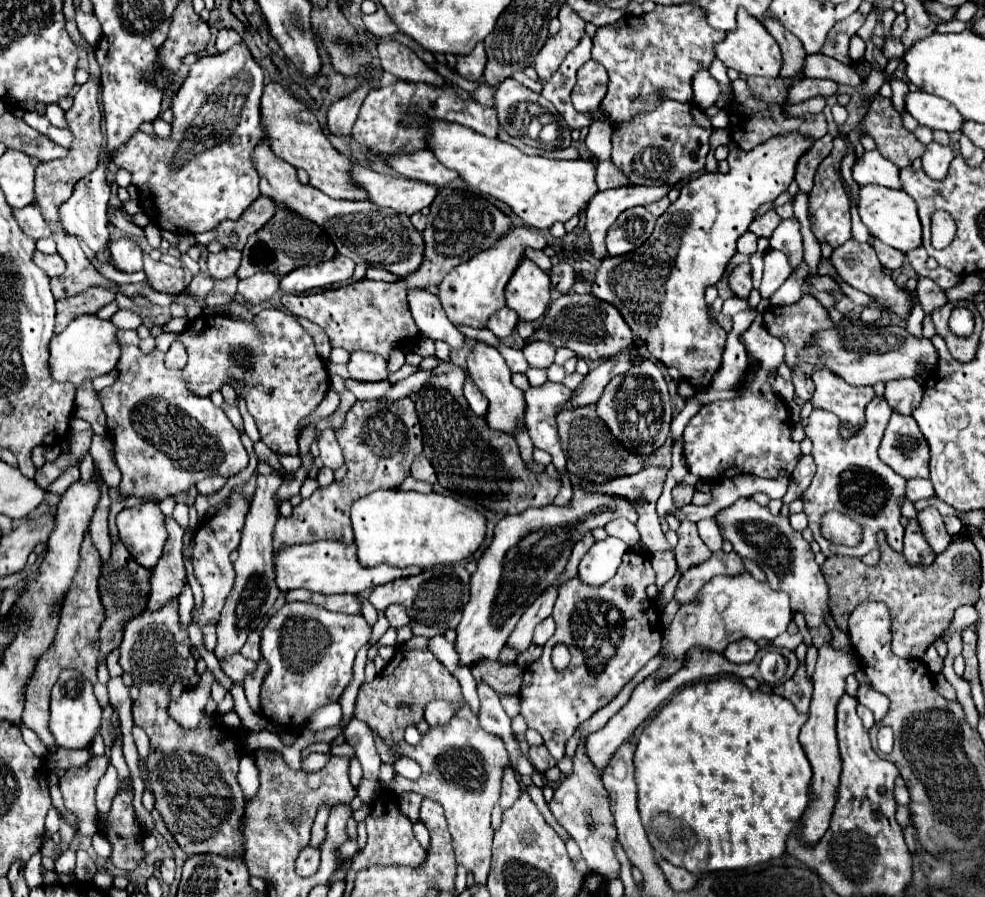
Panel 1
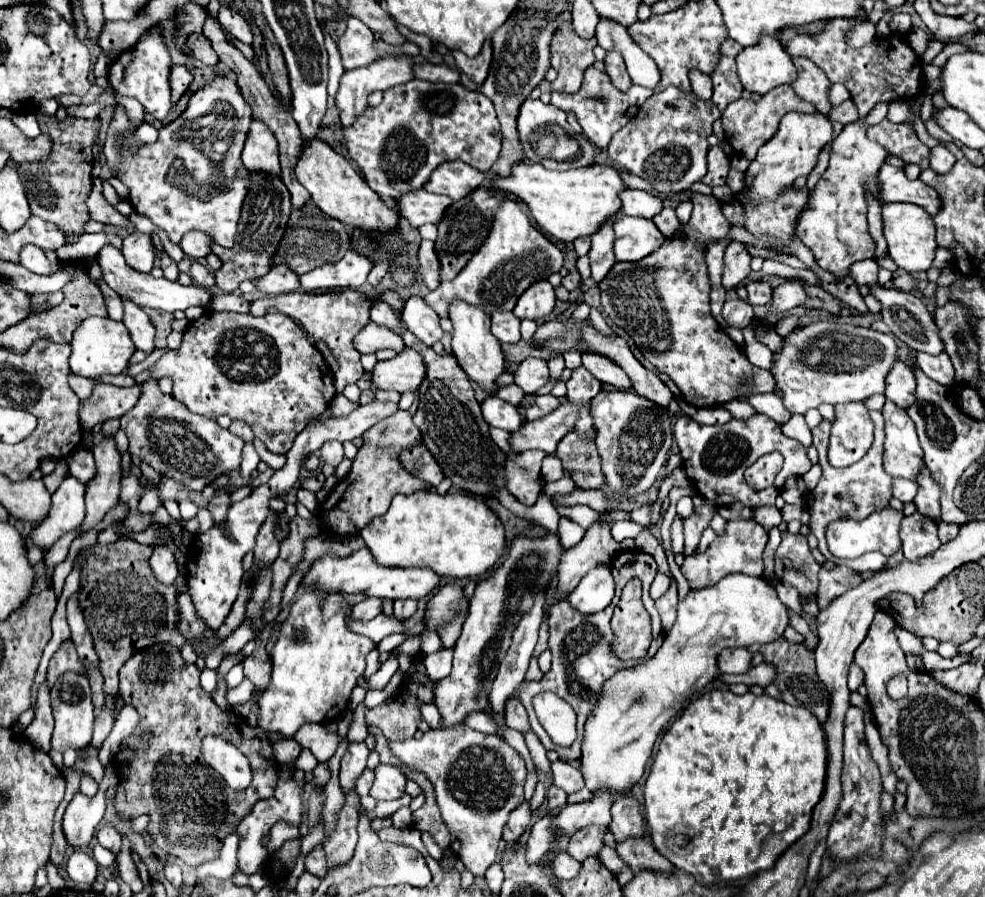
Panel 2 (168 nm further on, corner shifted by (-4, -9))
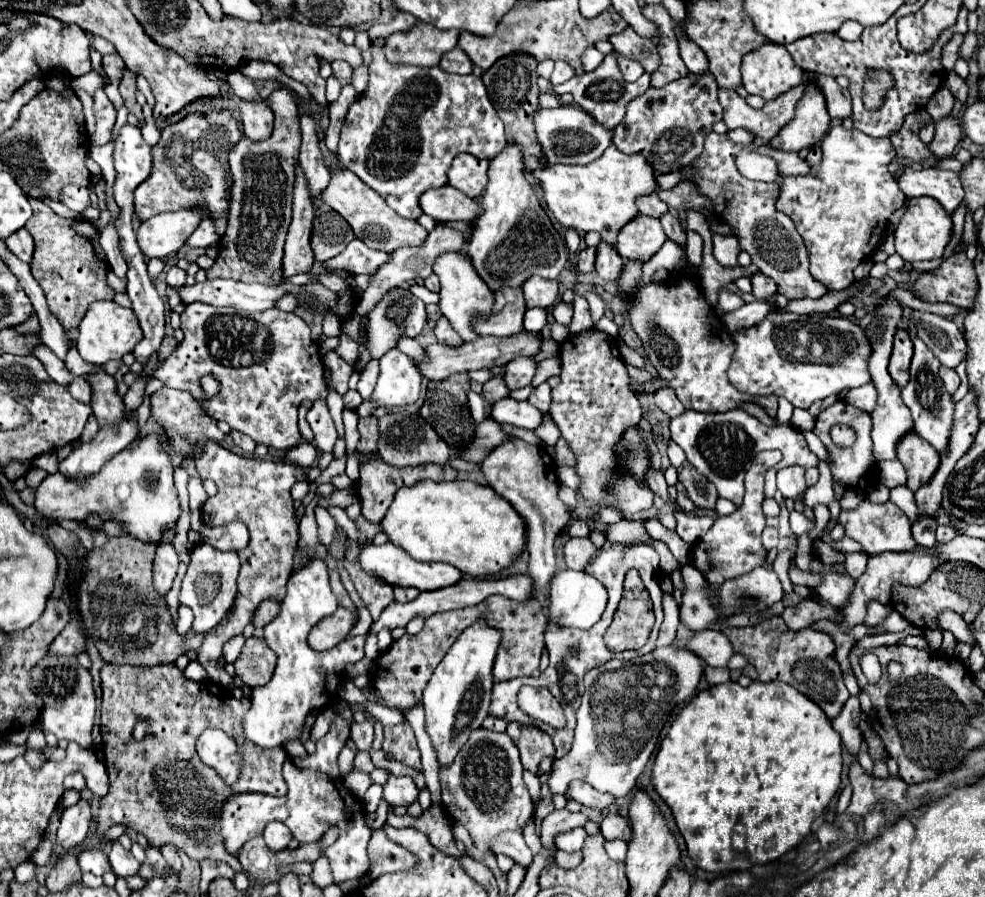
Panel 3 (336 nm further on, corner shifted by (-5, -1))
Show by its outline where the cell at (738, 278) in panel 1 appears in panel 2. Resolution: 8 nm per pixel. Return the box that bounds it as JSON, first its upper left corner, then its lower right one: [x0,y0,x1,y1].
[746,281,772,305]

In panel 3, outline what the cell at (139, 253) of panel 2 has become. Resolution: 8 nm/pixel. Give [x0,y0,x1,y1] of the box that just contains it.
[137,209,207,257]

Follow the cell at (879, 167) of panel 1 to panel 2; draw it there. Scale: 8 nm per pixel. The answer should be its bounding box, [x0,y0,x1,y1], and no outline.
[878,165,942,215]

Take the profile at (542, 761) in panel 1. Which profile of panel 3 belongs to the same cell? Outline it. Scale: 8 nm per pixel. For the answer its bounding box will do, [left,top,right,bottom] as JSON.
[567,781,615,809]

